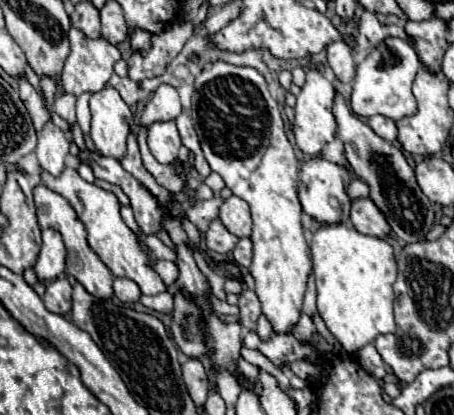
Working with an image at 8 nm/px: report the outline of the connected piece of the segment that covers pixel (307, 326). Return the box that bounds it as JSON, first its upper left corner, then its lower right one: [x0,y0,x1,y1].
[292,315,314,345]

